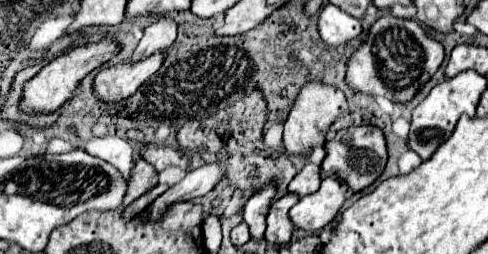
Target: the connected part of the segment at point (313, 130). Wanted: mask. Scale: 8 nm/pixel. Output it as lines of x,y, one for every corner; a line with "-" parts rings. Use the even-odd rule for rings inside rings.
308,82
296,102
294,108
290,110
286,122
284,122
284,148
288,154
292,156
310,156
314,148
322,148
326,142
326,132
330,128
330,124
342,114
346,112
348,104
346,104
346,96
342,94
342,90
322,84
322,82

